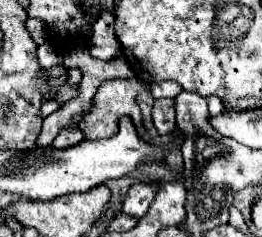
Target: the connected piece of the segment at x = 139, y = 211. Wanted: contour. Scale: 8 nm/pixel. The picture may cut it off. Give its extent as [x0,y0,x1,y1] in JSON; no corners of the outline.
[123,182,159,218]

